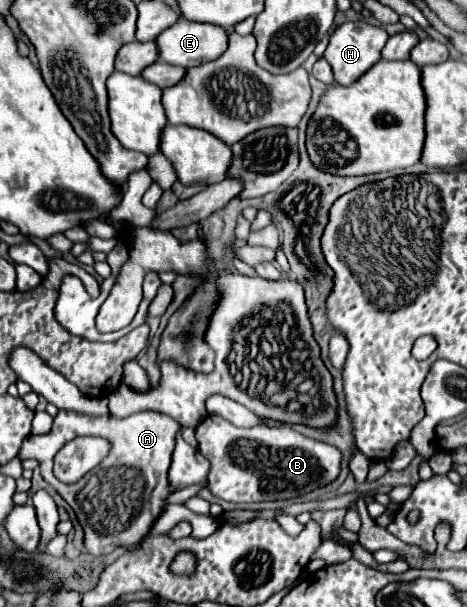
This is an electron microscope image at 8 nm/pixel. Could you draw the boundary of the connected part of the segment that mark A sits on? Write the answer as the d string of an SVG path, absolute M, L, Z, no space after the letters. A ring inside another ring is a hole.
M59 411L53 427L45 435L31 435L21 445L21 459L37 459L43 479L55 487L55 491L73 507L77 519L85 531L87 553L107 555L117 545L131 547L139 543L153 521L159 517L165 505L165 497L171 493L167 483L167 471L171 465L171 453L175 447L175 435L181 425L159 411L141 411L137 415L117 419L91 417L75 411ZM79 435L99 435L111 441L111 453L77 483L65 485L55 479L51 463L55 453L71 439Z

